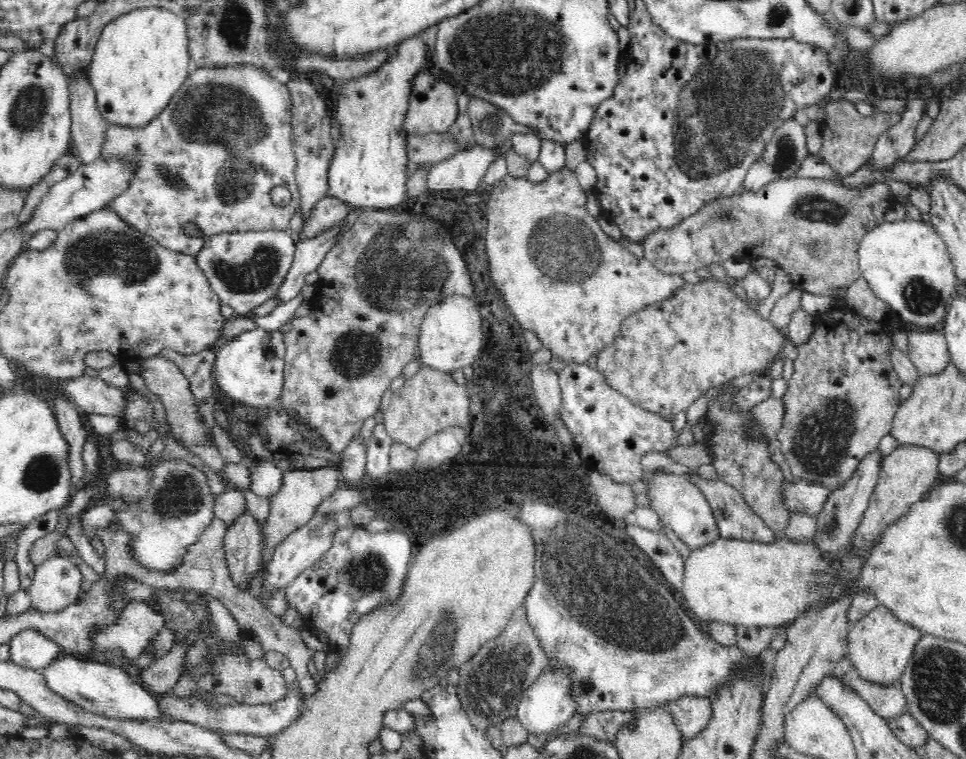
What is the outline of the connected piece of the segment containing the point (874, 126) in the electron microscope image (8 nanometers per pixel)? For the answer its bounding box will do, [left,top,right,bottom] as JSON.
[818,98,900,171]

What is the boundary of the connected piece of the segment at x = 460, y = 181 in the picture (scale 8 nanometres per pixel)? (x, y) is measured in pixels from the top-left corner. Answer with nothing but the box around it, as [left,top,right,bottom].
[428,145,494,192]

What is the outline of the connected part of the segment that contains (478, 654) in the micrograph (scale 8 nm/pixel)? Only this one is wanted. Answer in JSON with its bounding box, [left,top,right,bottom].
[456,608,548,731]

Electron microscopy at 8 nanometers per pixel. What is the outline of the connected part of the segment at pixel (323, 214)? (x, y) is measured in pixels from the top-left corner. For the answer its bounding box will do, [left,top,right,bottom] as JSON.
[301,193,350,238]

